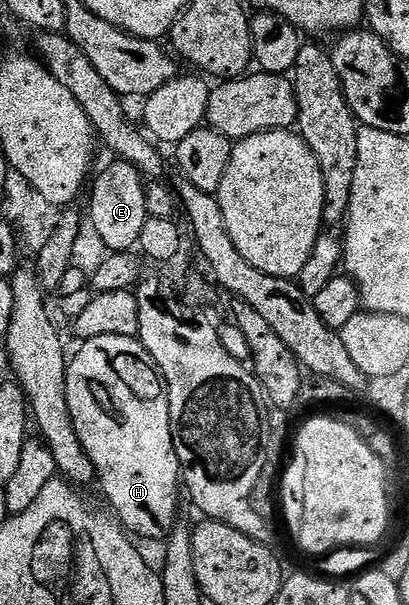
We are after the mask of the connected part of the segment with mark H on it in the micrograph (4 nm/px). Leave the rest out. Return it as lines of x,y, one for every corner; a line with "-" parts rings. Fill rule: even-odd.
92,337
81,344
82,348
78,352
73,352
66,369
66,396
68,397
68,409
72,413
72,425
76,429
76,437
80,437
80,445
84,445
84,453
94,466
97,486
102,486
102,491
106,494
108,502
114,506
113,514
117,522
131,536
139,535
142,539
159,539
165,540
174,528
174,524
179,522
178,515
178,491
180,495
180,468
178,458
174,452
174,442
172,441
172,429
170,428
170,406
166,389
162,381
162,376
158,373
158,368
154,365
154,359
146,352
144,345
135,337

